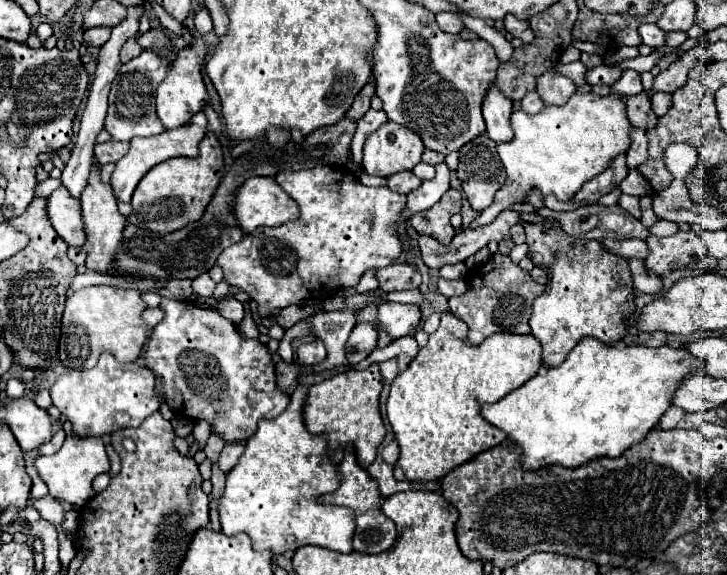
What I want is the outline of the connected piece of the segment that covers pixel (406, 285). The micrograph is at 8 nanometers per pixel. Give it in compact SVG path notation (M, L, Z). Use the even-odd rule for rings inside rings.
M391 264L379 270L379 288L383 292L395 292L395 290L411 290L419 288L421 284L421 274L411 268L409 264Z

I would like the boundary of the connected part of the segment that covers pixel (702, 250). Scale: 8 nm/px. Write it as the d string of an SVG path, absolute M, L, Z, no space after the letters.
M679 230L677 234L667 238L649 236L647 246L649 246L649 256L645 258L645 266L657 276L675 268L683 268L697 258L701 262L707 256L707 248L693 230L689 232Z

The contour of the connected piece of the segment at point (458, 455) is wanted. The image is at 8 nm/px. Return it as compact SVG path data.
M443 312L439 328L429 336L427 346L419 350L407 370L393 380L387 398L387 418L401 450L395 464L397 478L409 482L437 480L479 452L501 444L505 434L491 426L479 414L479 408L523 386L539 368L541 344L533 336L493 334L475 346L467 342L465 322L451 312Z

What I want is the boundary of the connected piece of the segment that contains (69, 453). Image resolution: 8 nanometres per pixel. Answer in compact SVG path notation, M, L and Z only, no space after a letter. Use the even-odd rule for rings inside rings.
M65 422L63 428L69 428L69 438L65 438L61 450L51 456L39 456L33 466L39 472L41 480L47 484L49 494L53 498L83 506L89 498L95 496L93 488L91 488L93 478L103 472L109 472L109 458L107 458L101 438L79 438L77 434L73 434L69 422Z

